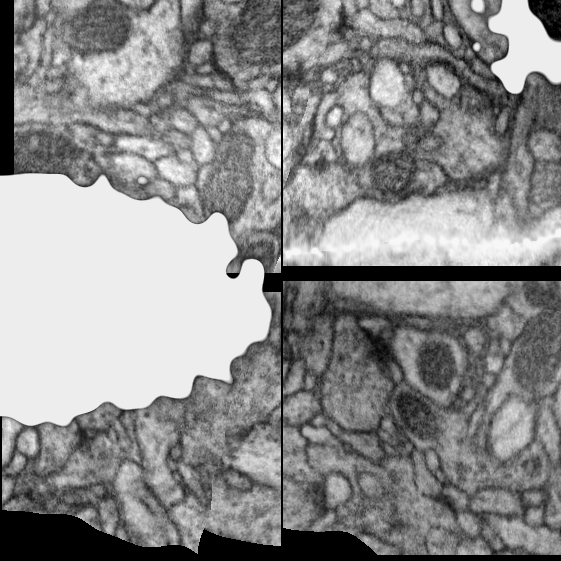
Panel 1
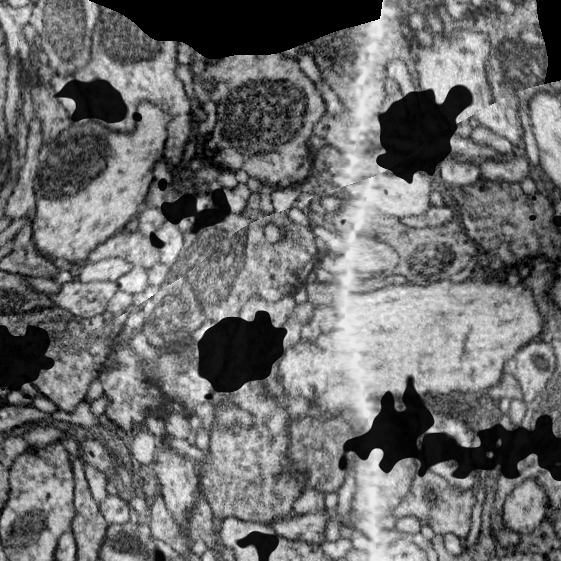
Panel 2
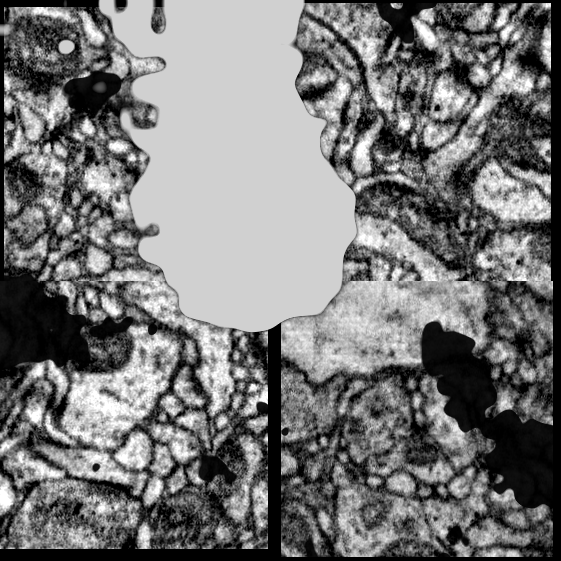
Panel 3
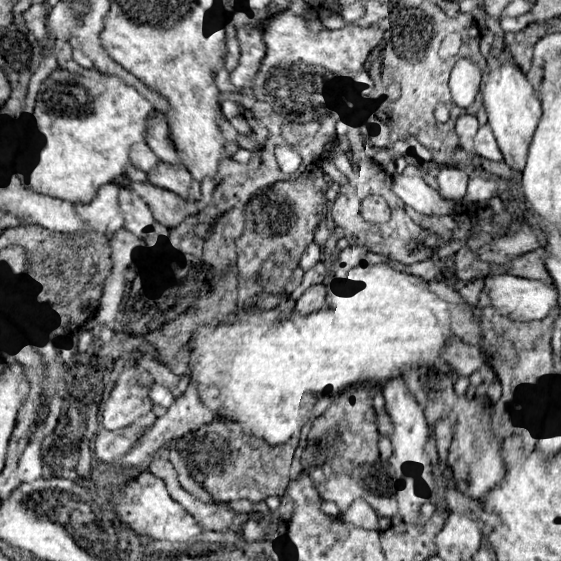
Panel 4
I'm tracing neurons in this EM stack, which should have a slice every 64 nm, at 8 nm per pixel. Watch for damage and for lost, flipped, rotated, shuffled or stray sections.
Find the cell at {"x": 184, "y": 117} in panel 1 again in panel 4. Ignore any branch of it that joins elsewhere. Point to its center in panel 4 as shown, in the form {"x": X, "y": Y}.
{"x": 144, "y": 158}

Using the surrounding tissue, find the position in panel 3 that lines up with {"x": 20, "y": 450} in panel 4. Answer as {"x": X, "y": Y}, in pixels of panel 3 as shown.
{"x": 350, "y": 151}

